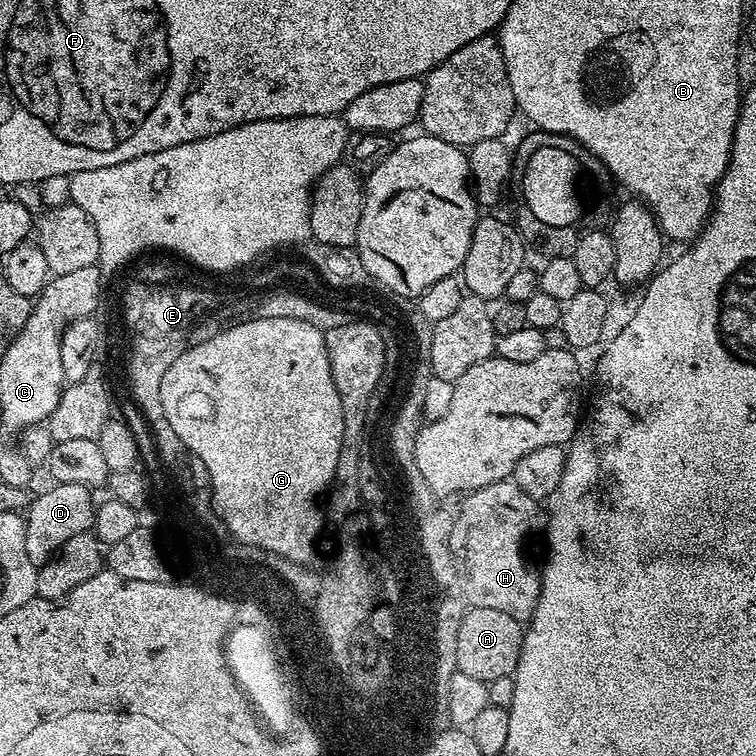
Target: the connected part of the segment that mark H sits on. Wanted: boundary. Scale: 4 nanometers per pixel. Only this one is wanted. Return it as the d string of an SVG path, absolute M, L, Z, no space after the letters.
M511 479L482 486L477 492L464 508L452 536L452 547L461 562L461 571L465 572L461 583L468 590L468 597L476 602L476 608L502 610L510 618L527 622L540 597L541 569L537 561L532 561L528 547L532 535L542 528L541 505Z

